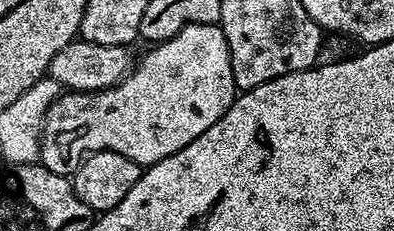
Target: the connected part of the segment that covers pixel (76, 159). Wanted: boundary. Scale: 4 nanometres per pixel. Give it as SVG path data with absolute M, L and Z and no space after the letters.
M187 24L178 34L171 36L166 42L156 43L152 48L149 48L149 51L142 58L140 55L139 61L118 86L112 86L106 90L98 90L96 92L65 92L57 97L51 104L49 111L45 114L45 123L41 129L40 165L47 167L48 170L56 174L69 176L72 175L73 171L81 167L82 160L90 152L110 150L111 152L119 152L119 156L127 156L127 160L135 160L143 168L154 166L159 160L167 160L167 156L179 152L179 148L187 148L187 144L191 144L191 140L203 136L203 132L207 132L207 128L211 128L211 124L215 124L227 113L238 93L235 76L231 68L231 52L227 48L227 36L223 36L220 25Z

